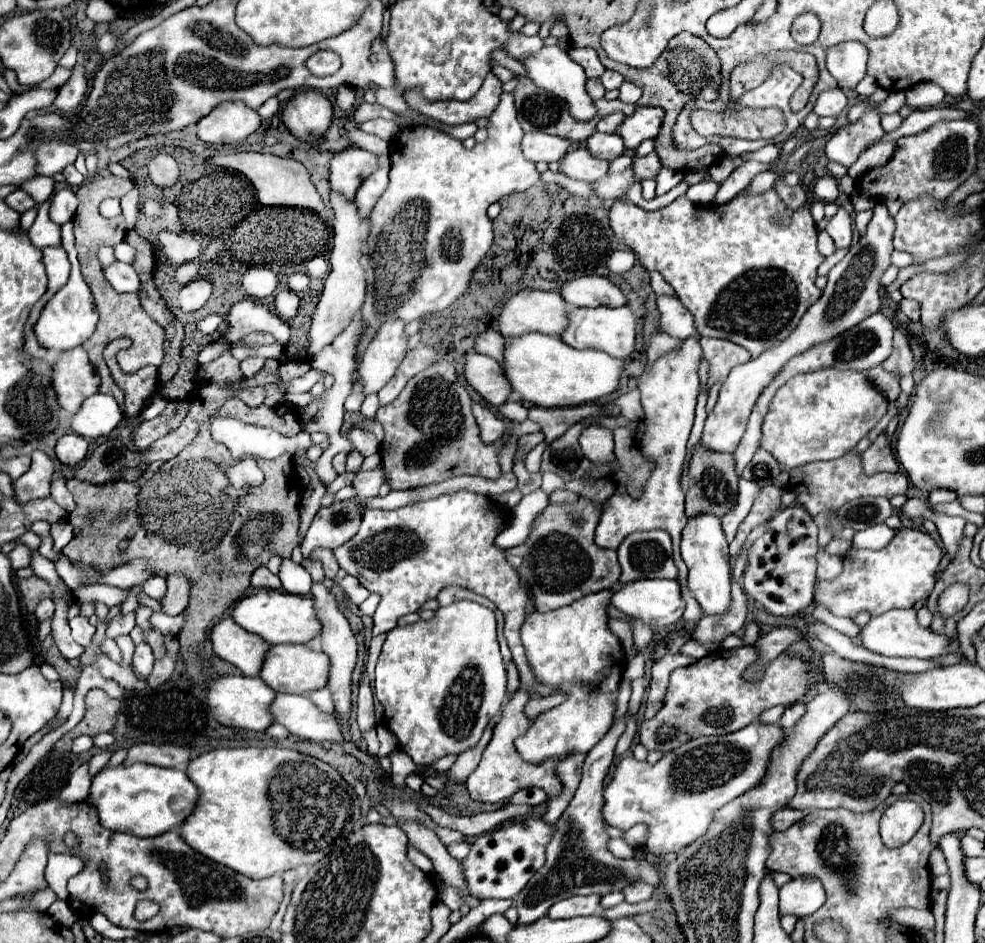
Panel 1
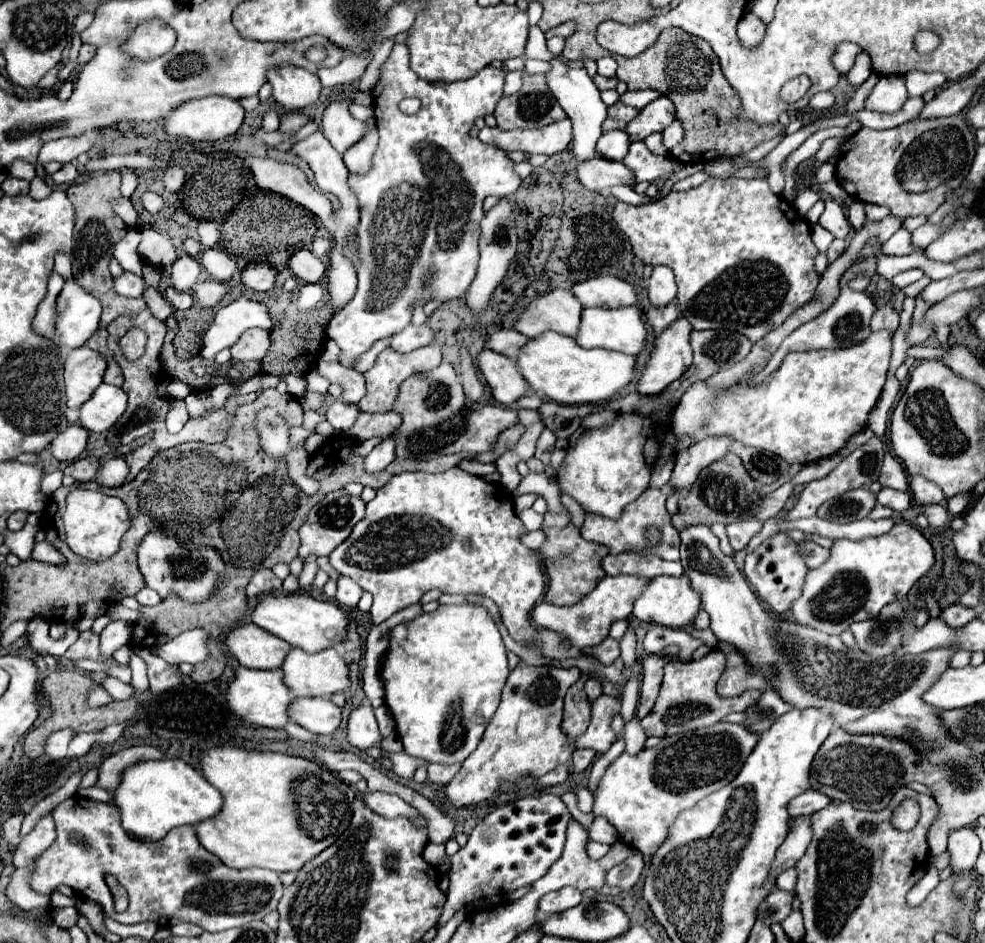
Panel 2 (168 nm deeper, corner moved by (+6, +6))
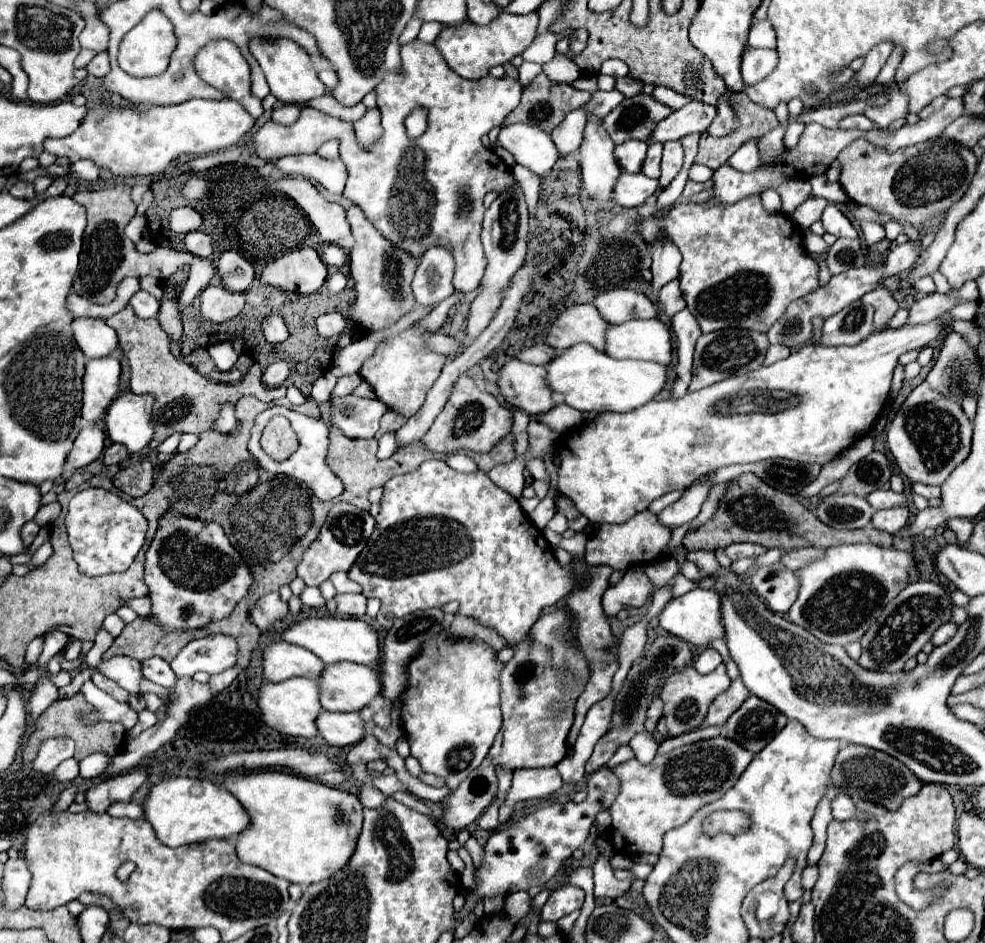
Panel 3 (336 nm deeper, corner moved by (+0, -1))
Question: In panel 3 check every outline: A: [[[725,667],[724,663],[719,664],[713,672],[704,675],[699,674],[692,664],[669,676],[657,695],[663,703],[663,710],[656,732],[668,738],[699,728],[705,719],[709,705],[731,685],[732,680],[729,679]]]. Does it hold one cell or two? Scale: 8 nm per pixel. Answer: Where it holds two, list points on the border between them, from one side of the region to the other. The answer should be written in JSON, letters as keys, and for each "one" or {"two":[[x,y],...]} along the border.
{"A":"one"}

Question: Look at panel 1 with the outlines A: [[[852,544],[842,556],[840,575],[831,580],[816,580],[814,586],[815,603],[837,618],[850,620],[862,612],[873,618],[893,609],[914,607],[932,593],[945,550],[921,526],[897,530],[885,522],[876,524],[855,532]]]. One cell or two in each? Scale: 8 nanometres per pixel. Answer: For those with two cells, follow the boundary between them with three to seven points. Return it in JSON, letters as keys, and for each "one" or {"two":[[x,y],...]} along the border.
{"A":{"two":[[898,530],[890,541],[881,548],[872,549],[853,546]]}}

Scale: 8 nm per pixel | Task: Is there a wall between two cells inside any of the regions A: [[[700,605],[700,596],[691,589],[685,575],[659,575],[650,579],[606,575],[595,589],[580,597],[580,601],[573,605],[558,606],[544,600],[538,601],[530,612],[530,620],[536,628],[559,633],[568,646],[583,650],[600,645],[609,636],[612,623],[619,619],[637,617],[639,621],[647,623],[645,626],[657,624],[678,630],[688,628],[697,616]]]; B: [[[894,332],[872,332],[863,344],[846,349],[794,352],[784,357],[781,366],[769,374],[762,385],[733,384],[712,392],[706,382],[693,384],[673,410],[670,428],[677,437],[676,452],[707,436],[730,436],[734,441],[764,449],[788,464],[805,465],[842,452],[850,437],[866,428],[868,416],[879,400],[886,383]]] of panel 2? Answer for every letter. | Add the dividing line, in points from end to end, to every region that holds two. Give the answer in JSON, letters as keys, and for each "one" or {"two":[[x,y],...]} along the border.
{"A":{"two":[[650,579],[632,602],[631,616]]},"B":"one"}

